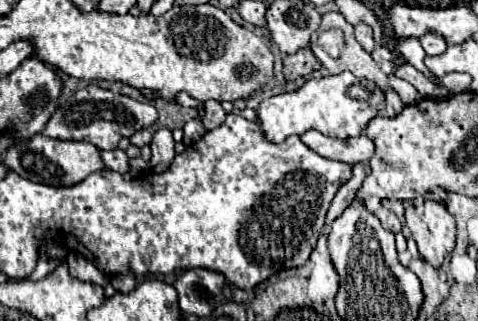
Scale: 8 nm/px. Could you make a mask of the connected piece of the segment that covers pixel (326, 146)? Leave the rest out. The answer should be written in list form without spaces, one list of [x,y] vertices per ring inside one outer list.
[[[309,130],[301,136],[301,140],[319,156],[329,158],[329,160],[339,160],[347,164],[357,164],[357,162],[367,162],[373,156],[373,142],[367,136],[357,136],[357,138],[327,138],[317,130]]]

